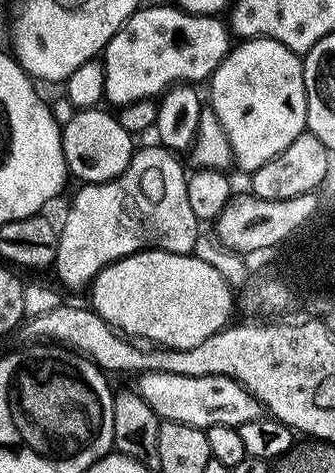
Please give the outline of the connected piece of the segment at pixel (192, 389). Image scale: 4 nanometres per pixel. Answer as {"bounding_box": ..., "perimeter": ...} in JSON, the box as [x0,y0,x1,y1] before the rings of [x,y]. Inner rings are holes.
{"bounding_box":[137,373,262,431],"perimeter":[[[144,373],[139,378],[137,392],[160,420],[185,423],[204,431],[215,426],[240,429],[262,418],[262,405],[243,385],[221,376],[191,377],[168,373]]]}

